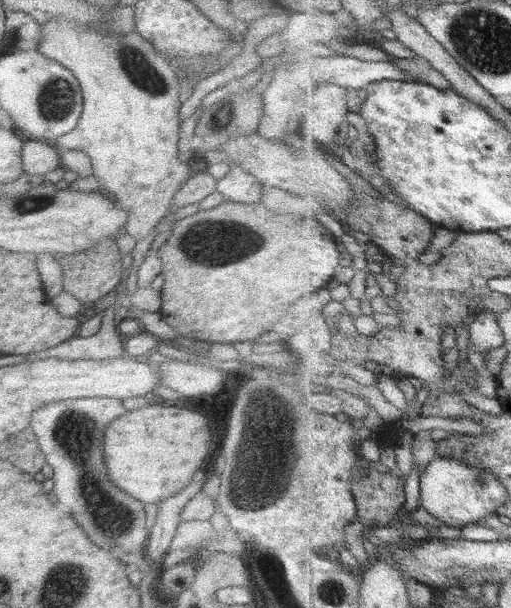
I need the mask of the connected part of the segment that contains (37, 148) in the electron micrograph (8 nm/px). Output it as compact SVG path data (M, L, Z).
M30 138L22 145L24 173L45 176L61 165L61 151L48 140Z

